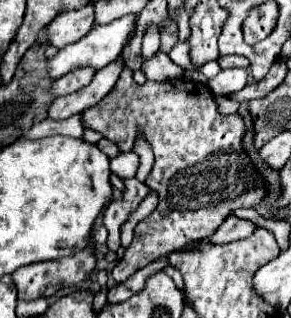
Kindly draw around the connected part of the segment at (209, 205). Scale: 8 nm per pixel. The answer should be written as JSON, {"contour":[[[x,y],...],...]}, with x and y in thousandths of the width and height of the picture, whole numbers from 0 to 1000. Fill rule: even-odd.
{"contour":[[[433,211],[392,286],[378,286],[378,299],[351,311],[351,324],[309,336],[309,349],[289,349],[282,362],[296,374],[296,399],[351,418],[364,437],[392,443],[419,475],[454,475],[467,437],[488,425],[515,450],[529,475],[529,500],[536,500],[522,544],[502,563],[502,582],[543,601],[550,638],[502,689],[488,689],[467,708],[454,770],[433,783],[419,821],[385,852],[385,871],[405,890],[433,884],[474,846],[502,840],[509,827],[550,808],[570,808],[577,796],[605,783],[632,783],[708,745],[729,745],[742,720],[770,701],[770,689],[797,676],[797,664],[880,651],[921,613],[914,575],[900,569],[887,525],[866,513],[859,487],[832,462],[832,437],[845,418],[832,362],[763,362],[749,349],[729,286],[701,261],[612,242],[612,248],[577,248],[550,261],[502,255],[495,267],[474,267],[454,248],[454,217]]]}

